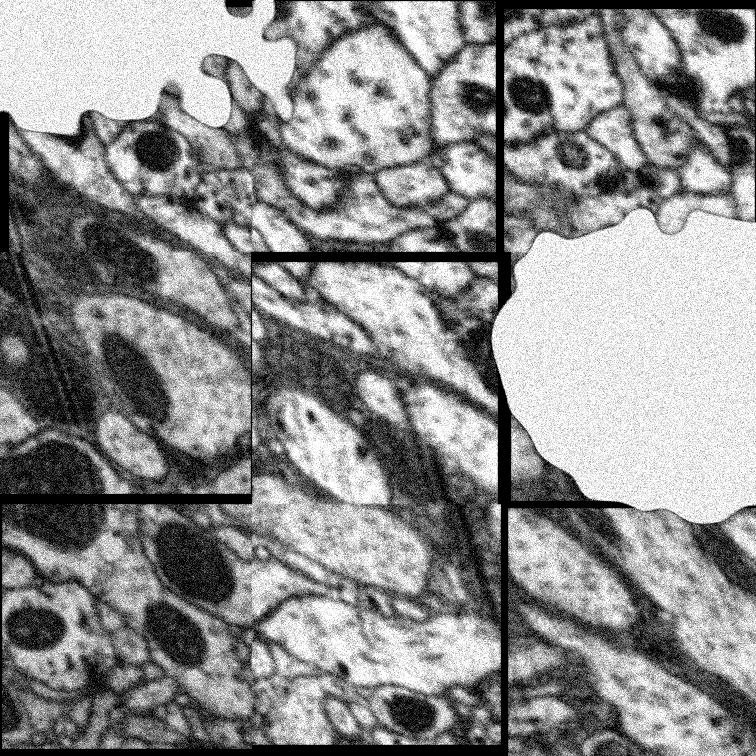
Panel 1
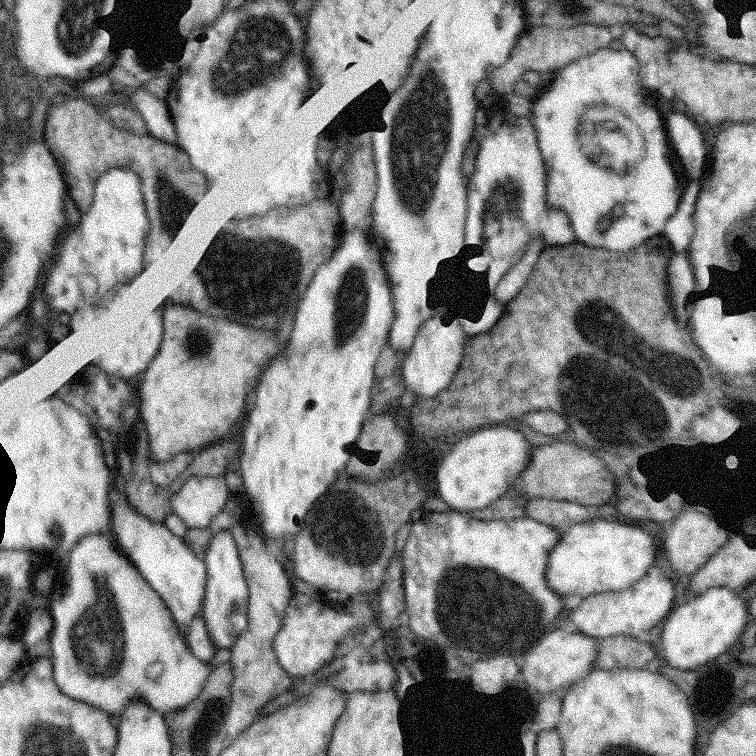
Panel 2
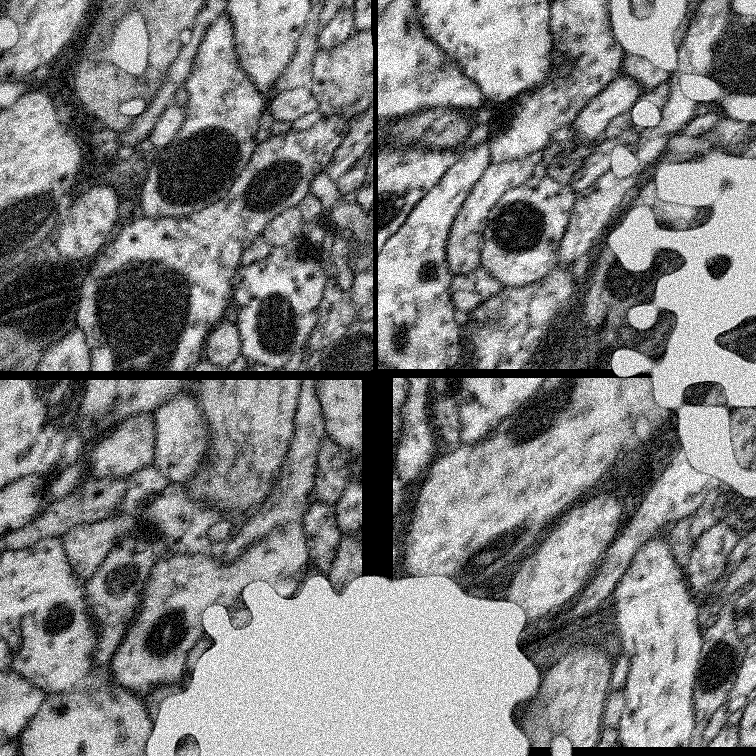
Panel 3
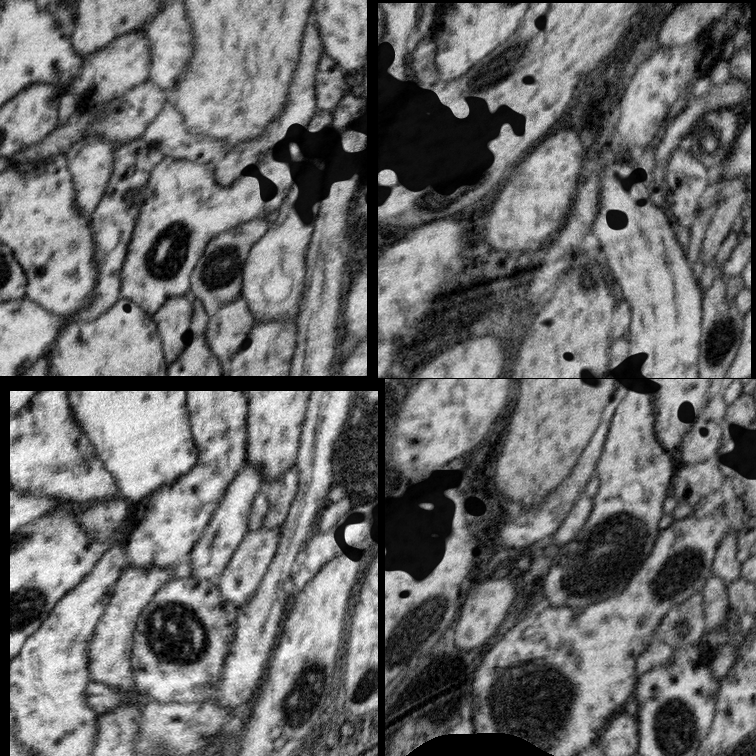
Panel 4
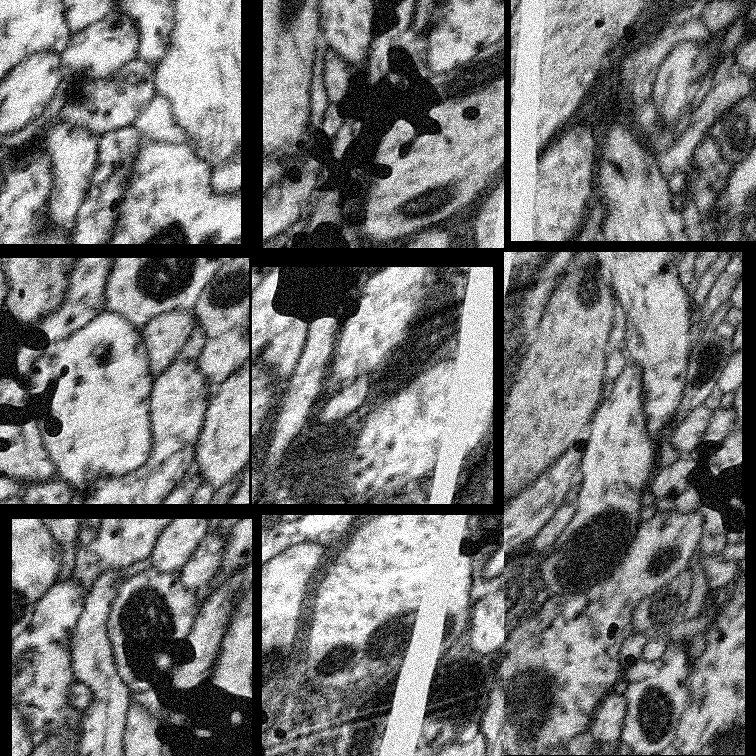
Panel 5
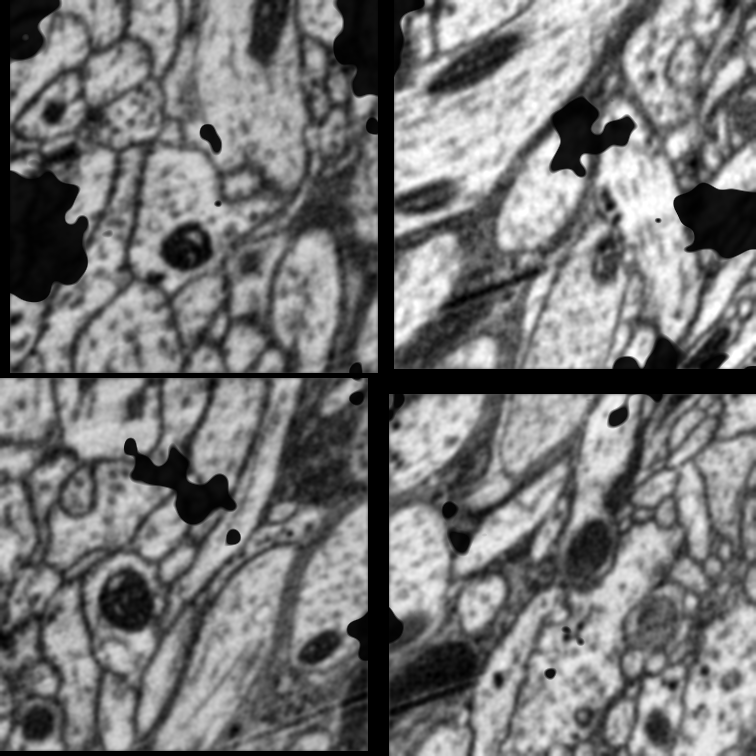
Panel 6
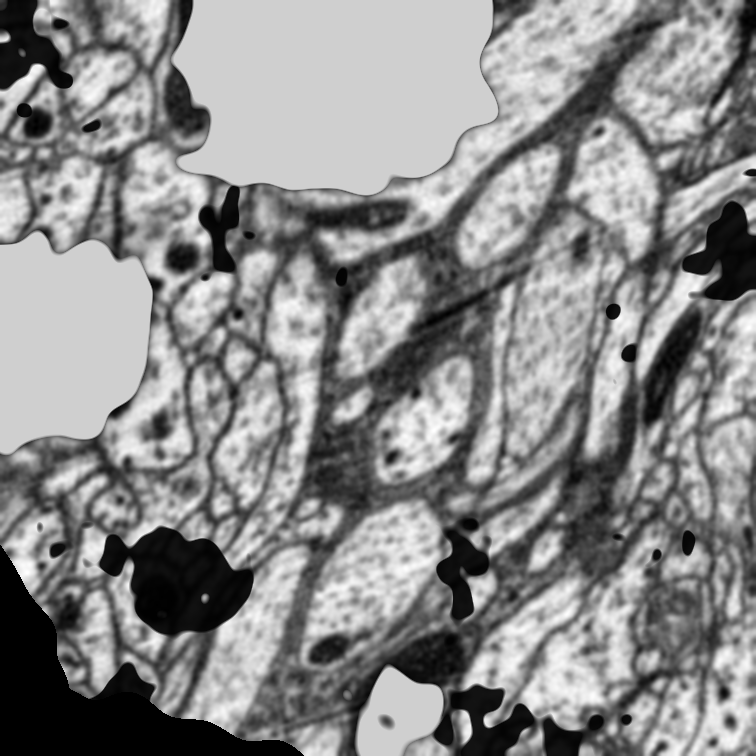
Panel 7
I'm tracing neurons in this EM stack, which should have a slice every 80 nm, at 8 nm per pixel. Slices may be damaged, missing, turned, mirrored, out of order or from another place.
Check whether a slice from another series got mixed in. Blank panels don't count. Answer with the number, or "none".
2

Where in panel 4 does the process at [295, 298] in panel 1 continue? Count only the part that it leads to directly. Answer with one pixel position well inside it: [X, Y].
[280, 493]

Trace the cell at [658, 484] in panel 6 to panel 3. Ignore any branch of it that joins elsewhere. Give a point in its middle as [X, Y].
[288, 106]

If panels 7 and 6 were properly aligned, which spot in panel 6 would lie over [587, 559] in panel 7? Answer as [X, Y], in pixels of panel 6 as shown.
[580, 558]

